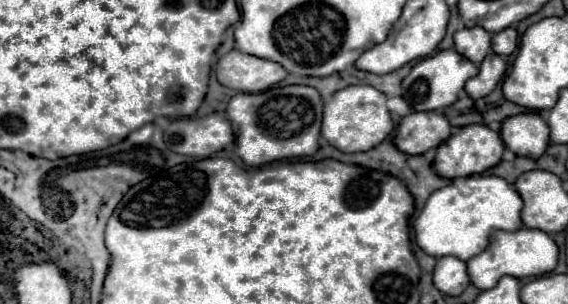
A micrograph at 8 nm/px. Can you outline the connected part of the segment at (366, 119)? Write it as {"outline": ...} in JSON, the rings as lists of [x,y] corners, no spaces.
{"outline":[[[352,85],[336,91],[332,99],[324,105],[322,137],[342,153],[368,151],[380,145],[392,133],[392,117],[386,107],[386,95],[370,85]]]}

